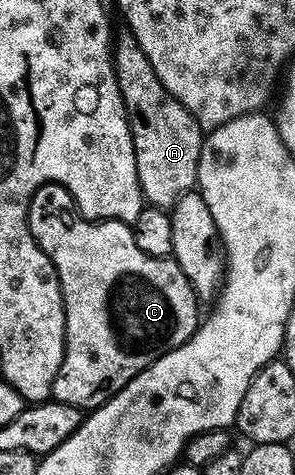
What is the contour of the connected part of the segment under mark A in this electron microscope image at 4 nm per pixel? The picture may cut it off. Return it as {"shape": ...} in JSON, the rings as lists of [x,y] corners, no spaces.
{"shape":[[[120,27],[114,30],[111,62],[131,128],[137,179],[144,202],[156,205],[158,209],[170,210],[183,193],[190,193],[196,188],[204,130],[199,128],[190,111],[176,97],[169,95],[169,91],[165,91],[161,79],[157,79],[157,71],[149,67],[149,59],[145,59],[145,51],[141,51],[130,29]]]}

